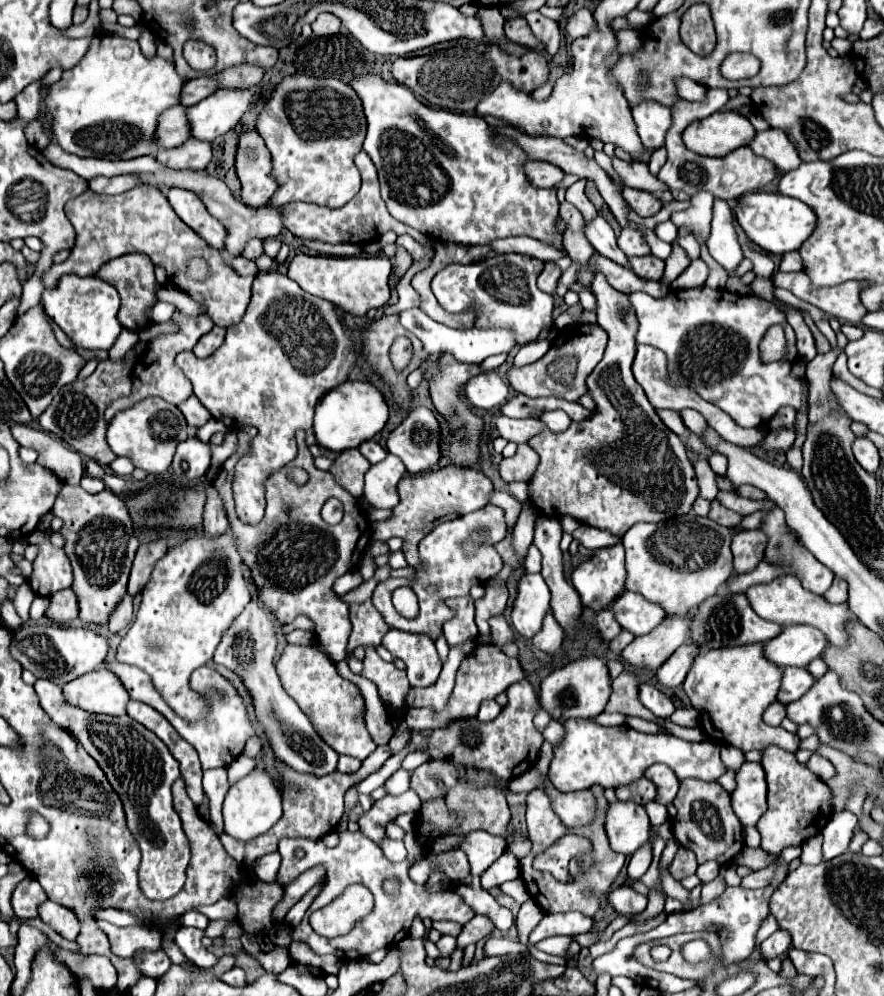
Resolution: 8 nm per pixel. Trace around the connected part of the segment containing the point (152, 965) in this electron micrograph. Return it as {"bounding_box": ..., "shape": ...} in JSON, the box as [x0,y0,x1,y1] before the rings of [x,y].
{"bounding_box":[134,948,172,980],"shape":[[[162,948],[160,950],[138,950],[134,954],[134,962],[142,976],[154,978],[154,980],[160,980],[172,966],[170,958],[166,956],[166,952]]]}

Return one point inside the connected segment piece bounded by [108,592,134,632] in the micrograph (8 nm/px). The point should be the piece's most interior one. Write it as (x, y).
(120, 618)

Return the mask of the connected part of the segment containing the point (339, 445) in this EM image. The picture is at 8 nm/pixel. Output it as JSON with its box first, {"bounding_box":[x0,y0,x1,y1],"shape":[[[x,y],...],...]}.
{"bounding_box":[314,380,388,452],"shape":[[[346,380],[318,402],[314,416],[314,434],[322,448],[342,452],[348,448],[358,448],[362,442],[374,438],[384,428],[386,420],[388,404],[384,400],[384,394],[372,382]]]}

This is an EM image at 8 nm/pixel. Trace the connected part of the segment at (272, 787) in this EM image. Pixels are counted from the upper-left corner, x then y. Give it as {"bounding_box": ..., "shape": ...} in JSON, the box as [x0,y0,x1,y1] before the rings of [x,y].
{"bounding_box":[224,768,282,840],"shape":[[[254,768],[250,774],[240,778],[226,794],[224,800],[224,832],[238,840],[252,840],[270,826],[274,826],[282,816],[282,790],[272,780],[272,776],[264,768]]]}

